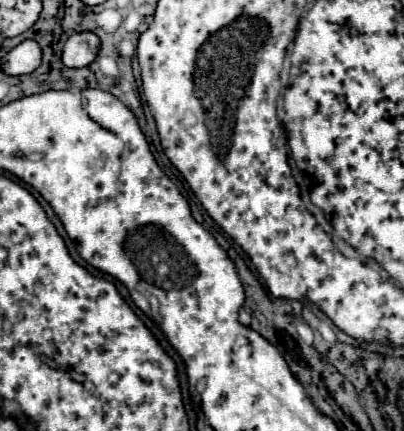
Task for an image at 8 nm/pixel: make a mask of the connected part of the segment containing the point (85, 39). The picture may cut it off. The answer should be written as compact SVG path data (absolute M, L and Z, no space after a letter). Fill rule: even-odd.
M92 31L74 33L64 45L62 63L72 69L88 67L96 59L98 51L100 51L100 41Z

